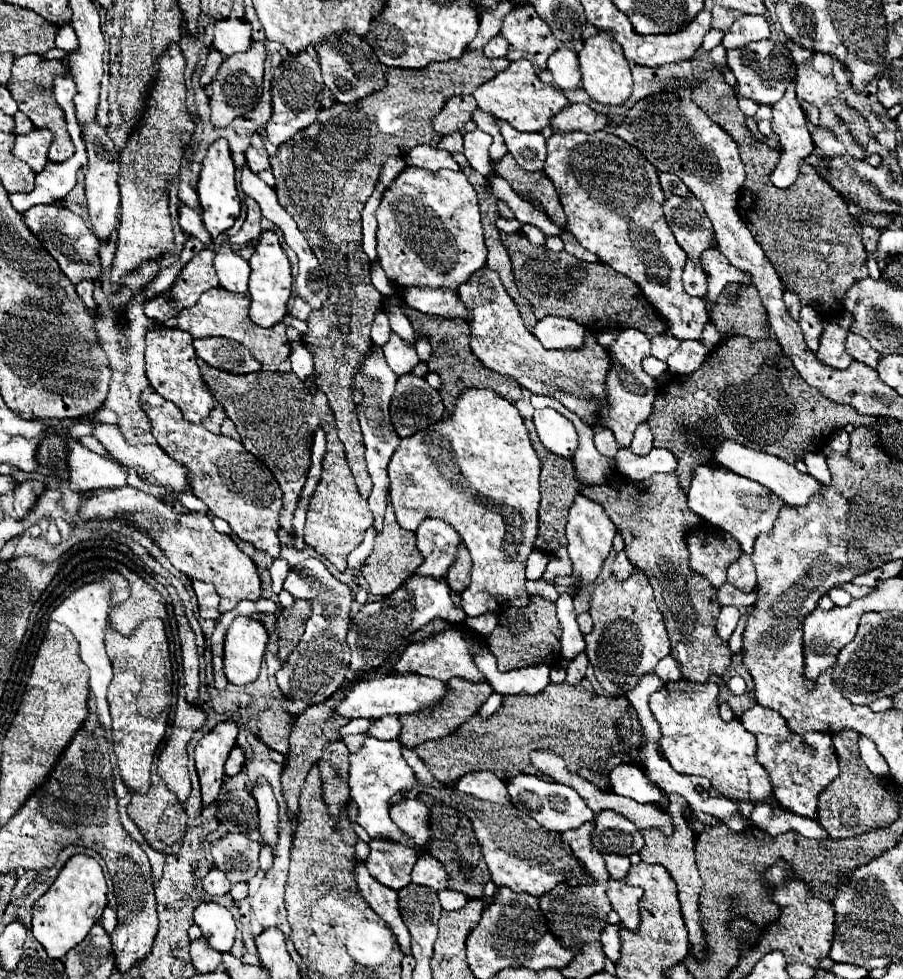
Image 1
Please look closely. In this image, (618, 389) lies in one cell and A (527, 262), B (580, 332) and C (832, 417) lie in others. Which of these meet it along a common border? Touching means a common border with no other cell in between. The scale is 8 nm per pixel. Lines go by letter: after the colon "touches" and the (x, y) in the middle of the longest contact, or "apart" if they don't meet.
A: touches (638, 329)
B: apart
C: touches (653, 403)

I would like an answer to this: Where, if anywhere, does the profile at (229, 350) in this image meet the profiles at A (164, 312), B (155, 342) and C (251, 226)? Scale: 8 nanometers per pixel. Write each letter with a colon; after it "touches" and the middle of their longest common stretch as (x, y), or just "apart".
A: apart
B: touches (194, 348)
C: apart

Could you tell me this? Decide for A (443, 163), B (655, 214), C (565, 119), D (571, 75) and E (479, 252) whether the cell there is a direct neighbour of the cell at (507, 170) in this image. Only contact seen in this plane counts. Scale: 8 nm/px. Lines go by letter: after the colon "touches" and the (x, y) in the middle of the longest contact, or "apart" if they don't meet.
A: apart
B: touches (558, 197)
C: apart
D: apart
E: apart

